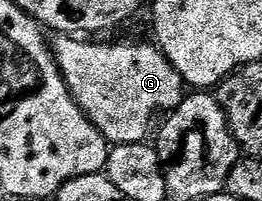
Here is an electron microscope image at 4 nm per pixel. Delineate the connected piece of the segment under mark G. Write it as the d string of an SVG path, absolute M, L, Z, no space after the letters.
M59 37L53 43L53 54L55 56L55 64L59 66L60 73L63 74L65 85L69 89L71 96L77 101L77 105L85 113L87 120L96 127L103 136L106 137L108 144L114 145L117 143L145 143L148 142L147 134L151 131L151 122L155 119L155 114L158 111L162 113L170 113L174 111L177 105L181 105L181 101L185 98L185 84L181 73L177 73L177 69L173 69L173 65L164 57L163 52L158 46L147 43L95 43L99 41L88 41L83 37Z

